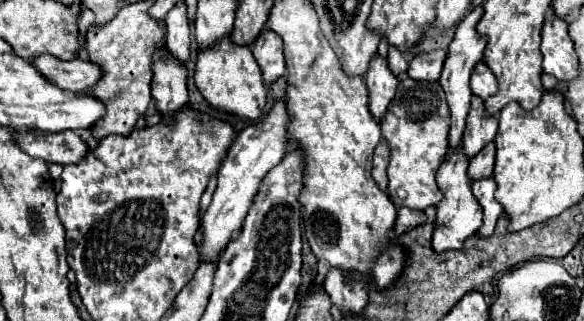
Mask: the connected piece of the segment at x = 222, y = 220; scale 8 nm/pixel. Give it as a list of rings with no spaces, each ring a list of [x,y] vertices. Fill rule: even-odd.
[[[276,101],[272,111],[264,119],[260,119],[260,123],[258,123],[260,129],[252,129],[252,125],[246,127],[238,135],[236,143],[232,143],[232,147],[228,149],[226,159],[222,161],[222,167],[218,173],[218,187],[214,191],[214,199],[212,199],[210,207],[206,209],[202,223],[200,223],[200,227],[202,227],[202,245],[198,249],[200,261],[220,259],[224,247],[230,241],[232,231],[242,227],[244,217],[248,213],[248,205],[252,205],[252,197],[256,195],[260,181],[286,155],[286,123],[288,123],[286,105],[284,105],[284,101]]]

